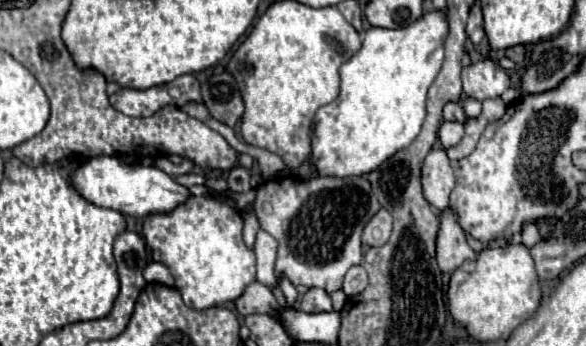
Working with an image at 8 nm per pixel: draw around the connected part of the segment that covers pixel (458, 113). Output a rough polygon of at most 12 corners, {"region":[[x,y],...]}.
{"region":[[447,102],[443,120],[465,122],[459,102]]}

